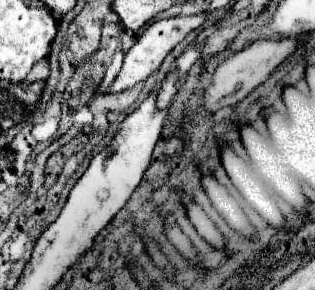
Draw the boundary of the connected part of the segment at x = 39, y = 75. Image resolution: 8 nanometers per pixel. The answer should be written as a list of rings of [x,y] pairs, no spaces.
[[[43,59],[43,61],[37,61],[35,65],[33,65],[33,69],[29,71],[29,75],[25,77],[25,81],[45,81],[47,79],[47,75],[49,75],[49,67],[47,67],[47,59]]]

